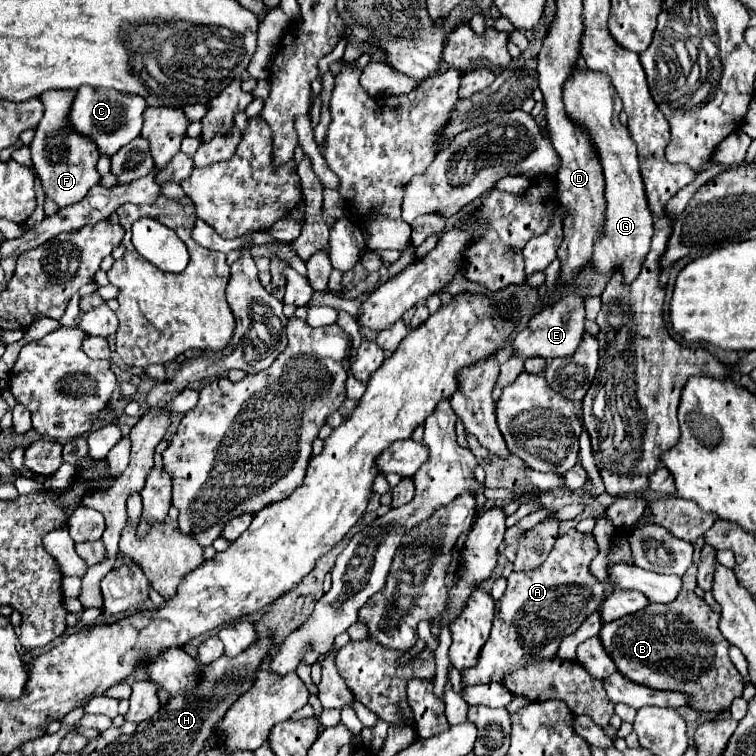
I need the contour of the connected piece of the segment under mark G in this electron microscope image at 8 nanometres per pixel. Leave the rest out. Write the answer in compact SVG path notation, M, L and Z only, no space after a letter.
M577 67L575 75L565 81L565 111L573 121L581 121L589 135L593 135L593 143L597 145L597 157L601 157L603 177L605 177L605 223L603 237L597 241L593 259L599 273L613 273L617 269L623 271L627 283L635 281L641 271L641 261L645 261L645 253L649 253L649 241L653 237L653 219L647 207L643 179L639 173L639 161L633 141L629 139L629 131L619 121L619 113L623 109L621 99L617 97L609 77L605 73L597 73L591 69Z

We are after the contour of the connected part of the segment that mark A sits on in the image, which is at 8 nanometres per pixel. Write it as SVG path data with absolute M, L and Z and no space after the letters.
M569 529L555 541L549 557L531 571L513 571L507 577L507 591L501 597L501 615L495 615L491 635L481 649L479 663L463 671L463 685L501 681L505 675L527 663L555 659L563 637L575 633L581 623L597 611L607 587L589 571L599 549L591 533Z

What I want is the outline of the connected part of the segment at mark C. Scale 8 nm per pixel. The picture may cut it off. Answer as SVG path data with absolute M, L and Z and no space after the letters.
M89 85L79 87L77 97L73 101L69 121L71 125L85 137L93 139L99 147L99 153L115 155L123 145L131 143L141 133L145 99L141 95L127 95L111 89L93 89Z

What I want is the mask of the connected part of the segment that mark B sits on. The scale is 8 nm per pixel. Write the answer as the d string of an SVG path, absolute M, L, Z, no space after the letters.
M683 589L677 599L667 605L649 603L645 609L629 617L605 623L599 635L619 673L651 689L685 693L689 697L689 707L695 711L725 711L731 707L733 699L741 697L743 693L741 675L729 659L729 643L719 631L719 613L713 611L703 597L697 597L693 591Z

